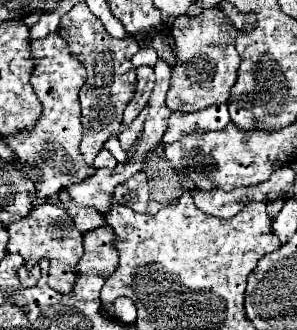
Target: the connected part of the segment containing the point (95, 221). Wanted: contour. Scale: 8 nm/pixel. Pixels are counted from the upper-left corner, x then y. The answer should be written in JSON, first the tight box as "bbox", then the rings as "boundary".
{"bbox":[60,190,104,234],"boundary":[[[60,190],[60,202],[62,202],[62,206],[68,210],[68,214],[70,214],[72,220],[74,220],[74,226],[76,226],[82,234],[104,226],[104,216],[102,216],[98,210],[74,206],[72,198],[68,198],[68,194],[64,194],[64,190]]]}

